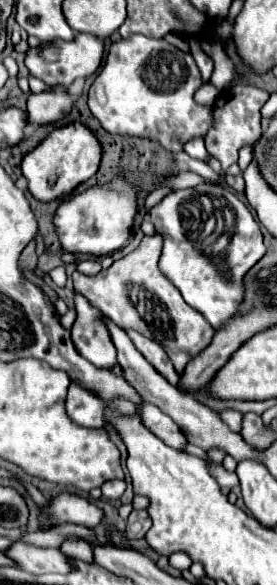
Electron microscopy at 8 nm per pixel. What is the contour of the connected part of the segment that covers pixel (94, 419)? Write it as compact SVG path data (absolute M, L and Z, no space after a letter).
M71 384L65 400L65 410L67 416L85 428L103 428L105 418L103 418L103 400L93 396L89 390Z

